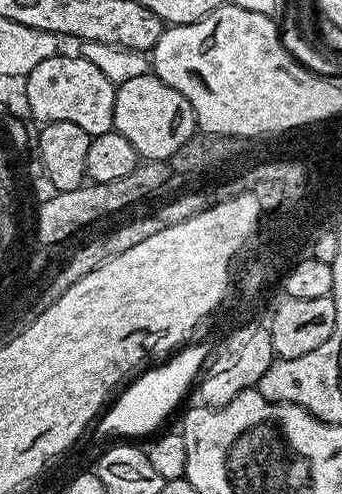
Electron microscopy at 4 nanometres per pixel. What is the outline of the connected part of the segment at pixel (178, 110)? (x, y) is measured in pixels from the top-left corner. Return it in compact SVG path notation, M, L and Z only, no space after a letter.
M152 72L136 75L135 79L116 86L113 128L131 147L135 147L138 158L148 161L168 162L195 135L197 117L191 103L175 87L163 83Z

